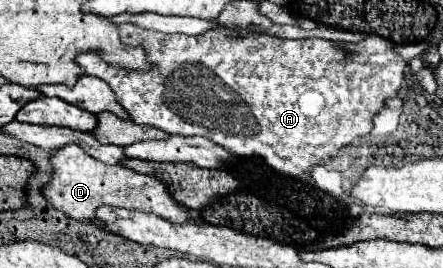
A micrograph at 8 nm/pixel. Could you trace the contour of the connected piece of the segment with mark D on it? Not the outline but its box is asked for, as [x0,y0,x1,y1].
[43,143,205,223]

